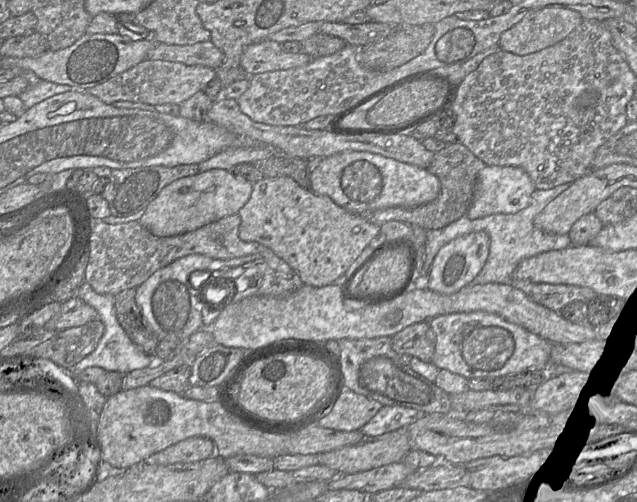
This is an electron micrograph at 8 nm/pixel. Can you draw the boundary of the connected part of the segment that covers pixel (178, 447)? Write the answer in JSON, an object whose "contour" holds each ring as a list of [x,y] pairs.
{"contour":[[[189,437],[151,455],[144,462],[150,464],[175,464],[201,461],[216,456],[214,442],[206,437]]]}

